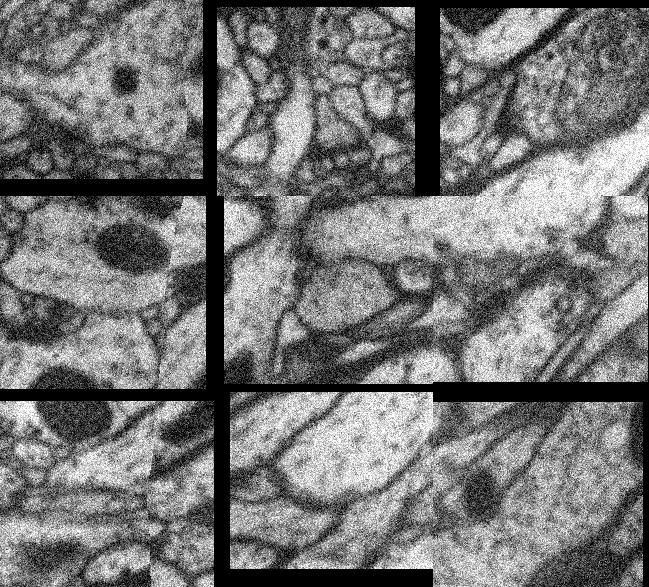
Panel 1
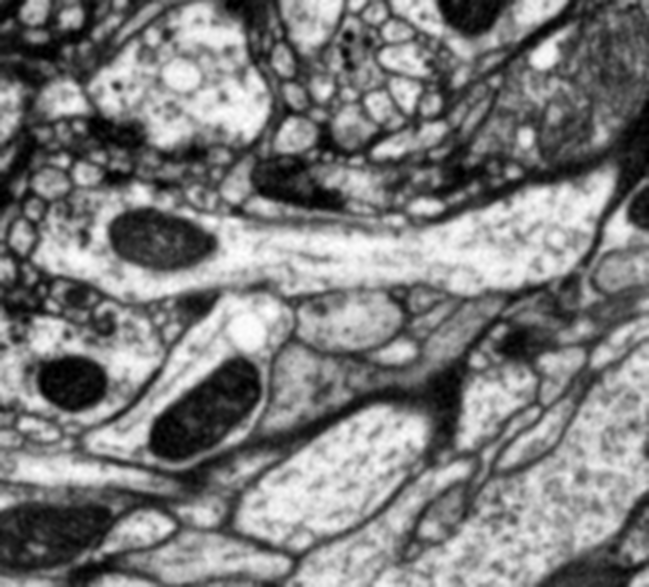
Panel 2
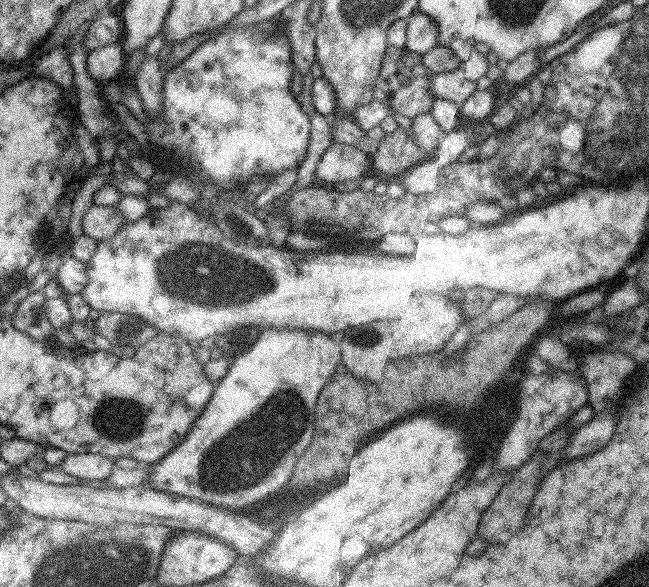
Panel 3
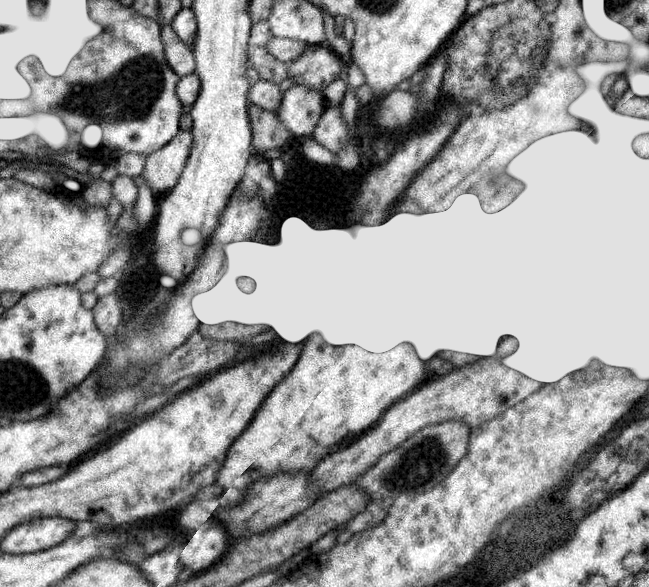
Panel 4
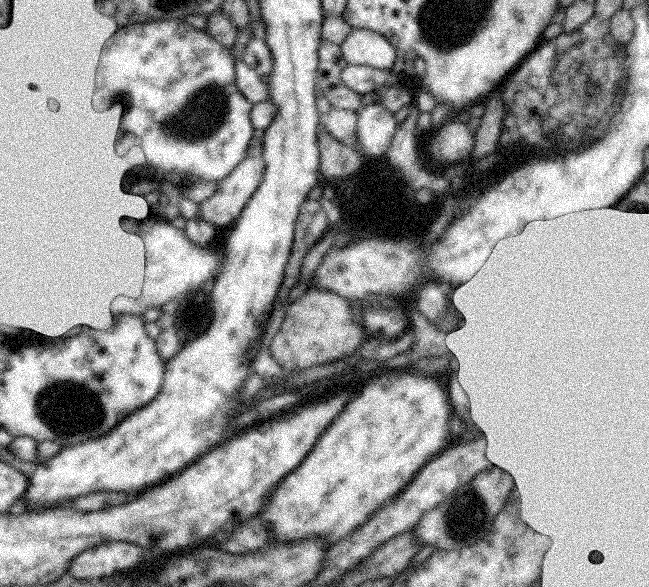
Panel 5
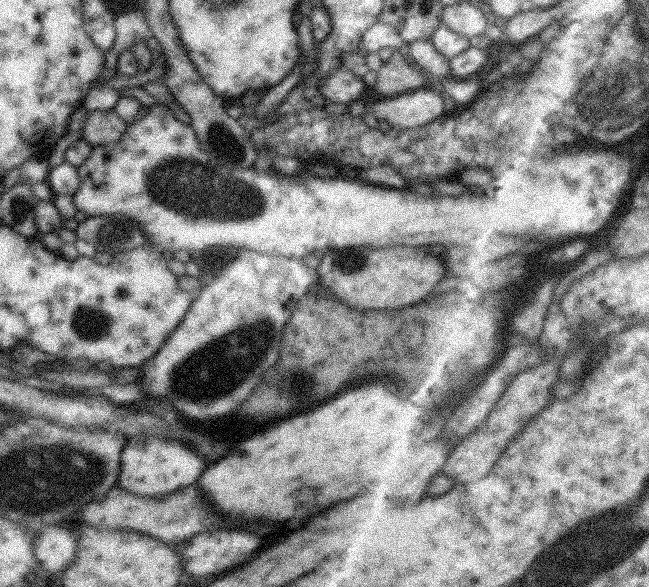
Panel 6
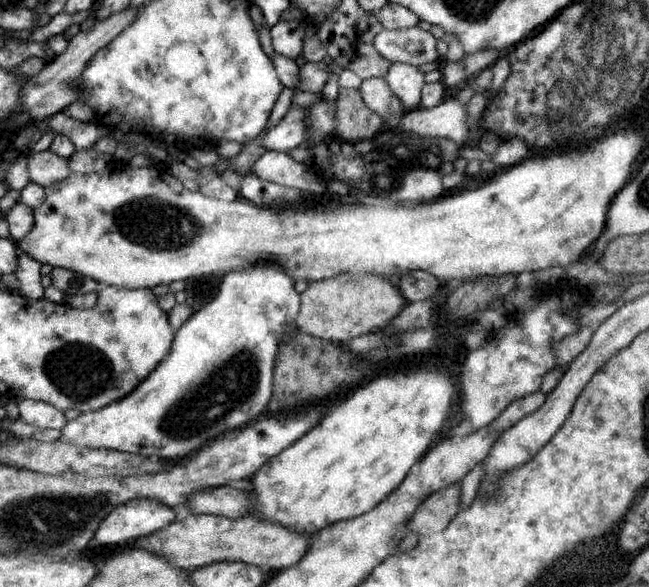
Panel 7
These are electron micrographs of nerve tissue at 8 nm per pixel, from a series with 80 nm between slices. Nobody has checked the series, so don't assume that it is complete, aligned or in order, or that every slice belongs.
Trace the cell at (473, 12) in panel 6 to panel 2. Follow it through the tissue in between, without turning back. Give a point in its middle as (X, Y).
(412, 60)

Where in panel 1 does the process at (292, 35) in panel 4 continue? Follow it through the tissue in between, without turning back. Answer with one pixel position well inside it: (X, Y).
(364, 23)

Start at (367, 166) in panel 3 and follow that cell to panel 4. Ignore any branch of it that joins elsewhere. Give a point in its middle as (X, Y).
(162, 170)

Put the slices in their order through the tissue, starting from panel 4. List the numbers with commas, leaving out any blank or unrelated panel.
4, 5, 1, 7, 2, 3, 6

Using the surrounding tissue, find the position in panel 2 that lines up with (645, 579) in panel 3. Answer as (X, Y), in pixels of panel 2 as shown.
(588, 580)

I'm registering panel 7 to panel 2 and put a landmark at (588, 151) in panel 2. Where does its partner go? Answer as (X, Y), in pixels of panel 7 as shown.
(593, 137)

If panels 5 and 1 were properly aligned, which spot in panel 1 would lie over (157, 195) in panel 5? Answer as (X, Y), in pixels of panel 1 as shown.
(157, 174)

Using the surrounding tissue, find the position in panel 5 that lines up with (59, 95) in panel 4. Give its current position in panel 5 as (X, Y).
(127, 121)

